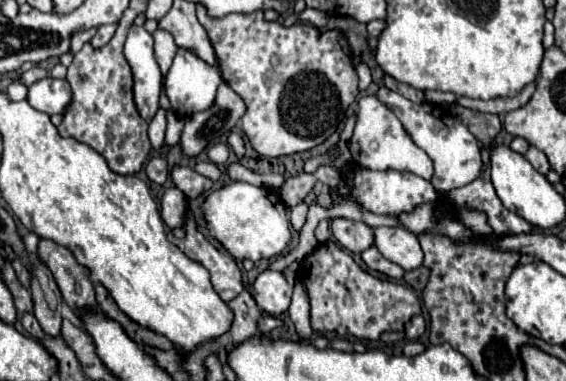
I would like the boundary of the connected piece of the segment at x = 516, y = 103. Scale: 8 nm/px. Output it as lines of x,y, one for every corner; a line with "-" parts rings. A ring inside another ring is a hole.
529,83
525,89
521,89
517,95
513,97
497,97
497,99
489,99
489,101
469,101
469,99
463,99
463,105
465,107
471,107
471,109
477,109
479,105
479,111
481,113
497,113
497,115
503,115
507,111
513,111
513,109
519,109
523,107
531,95
535,91
535,83

